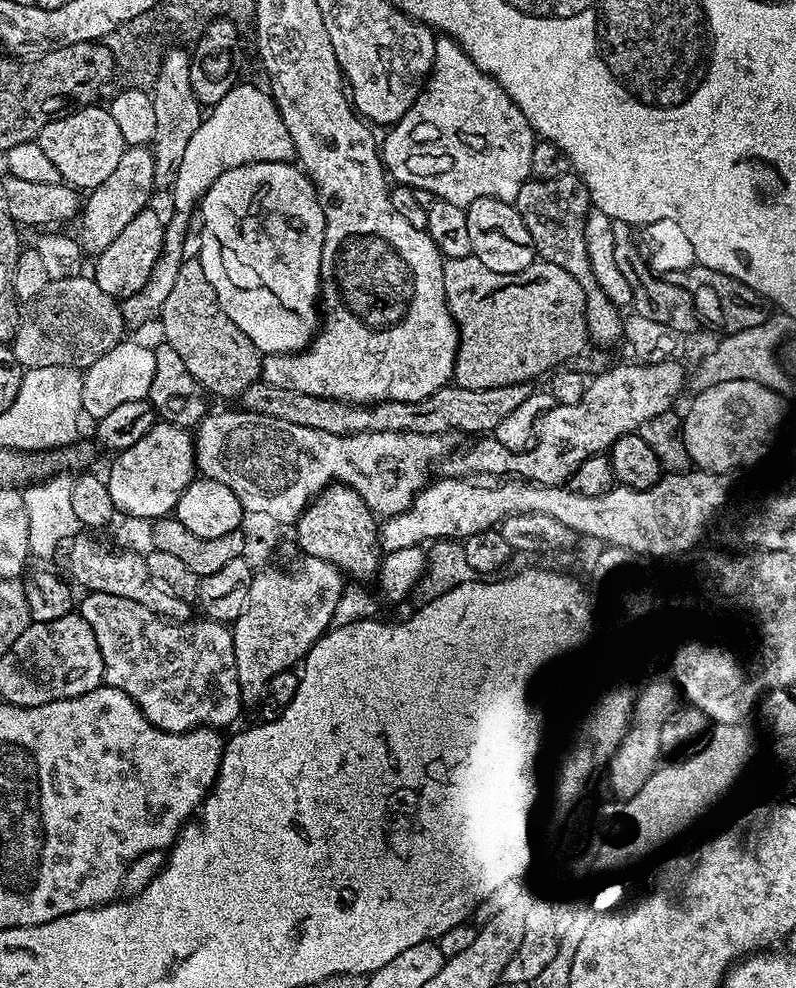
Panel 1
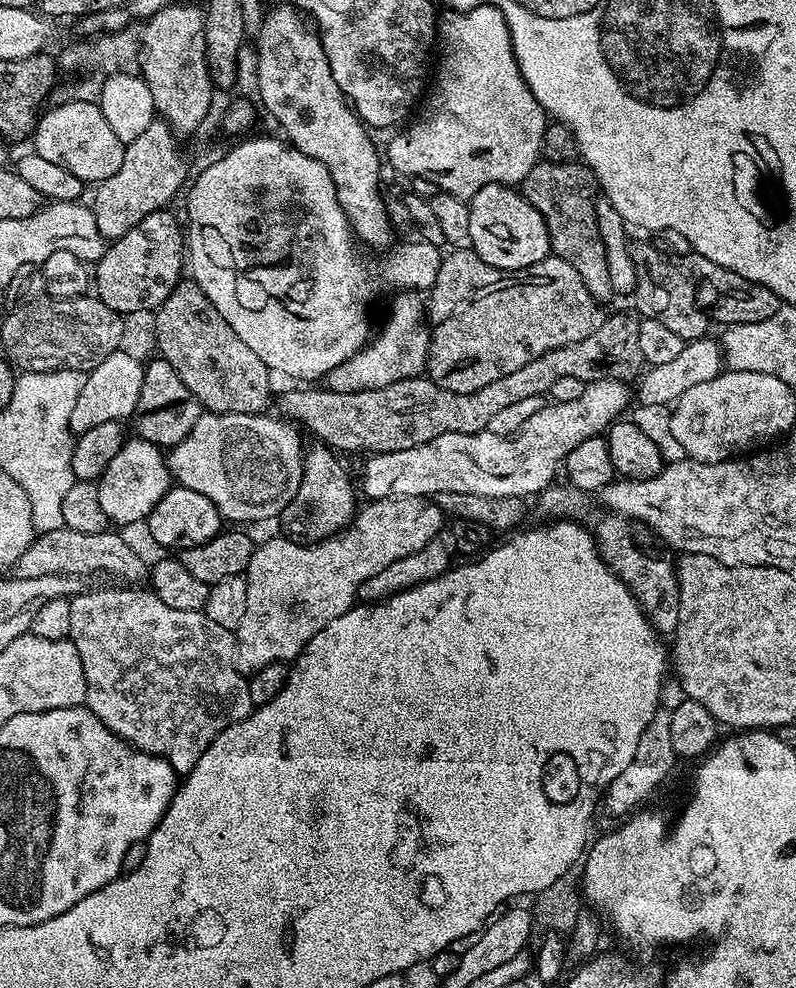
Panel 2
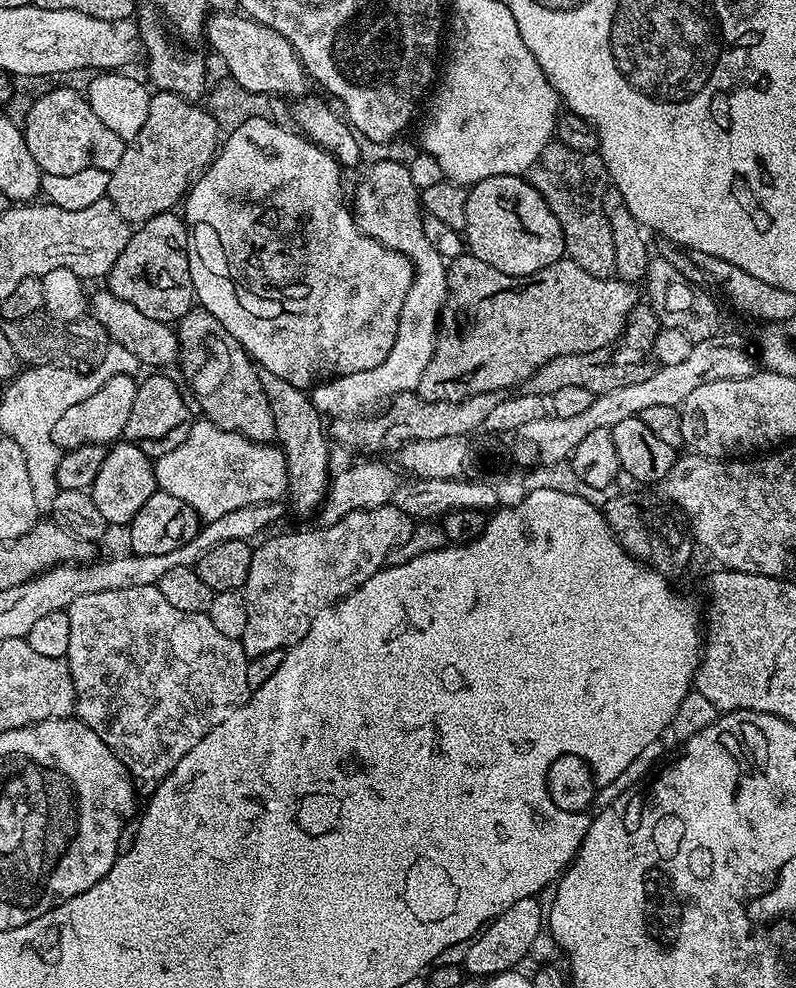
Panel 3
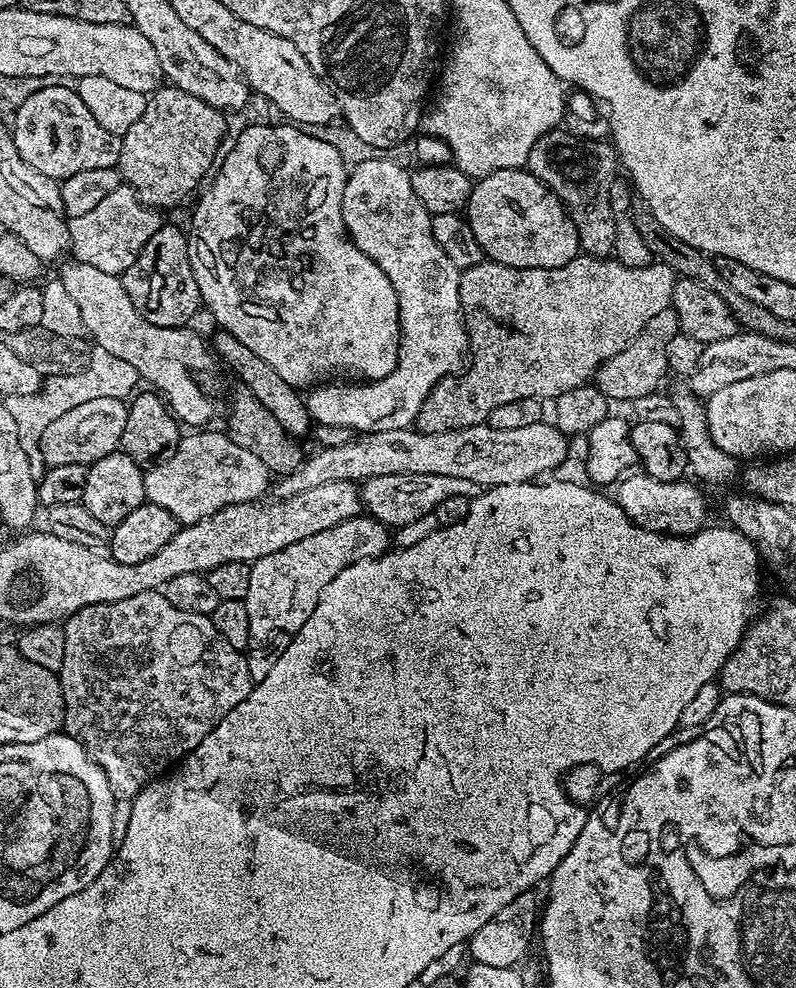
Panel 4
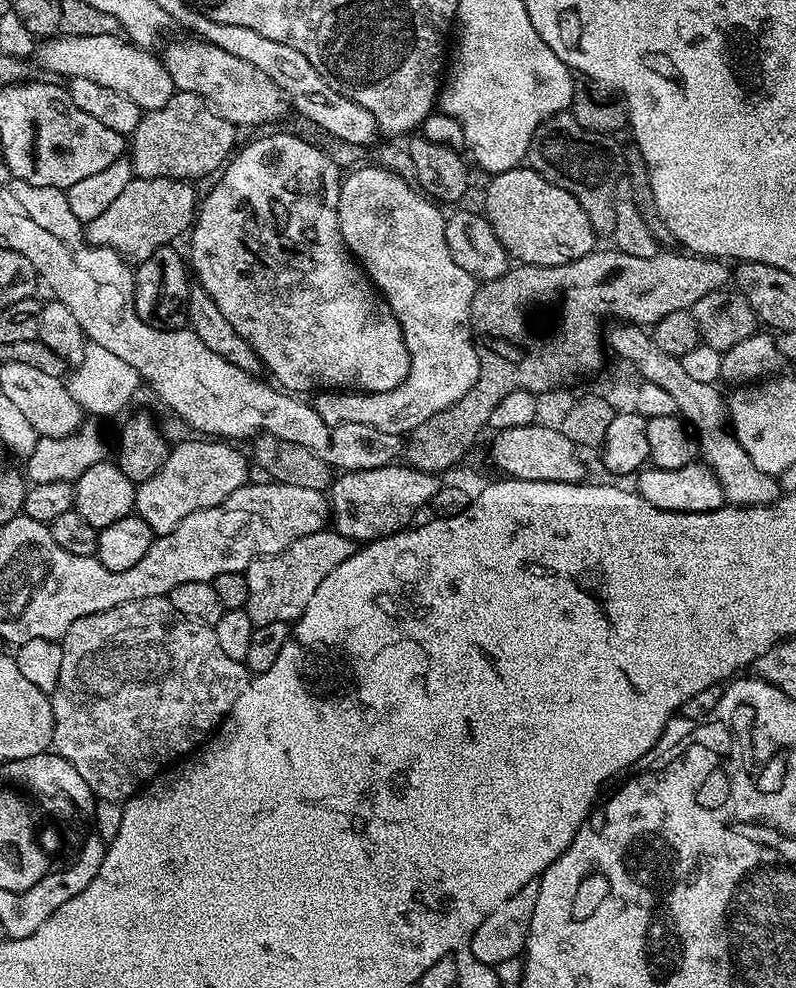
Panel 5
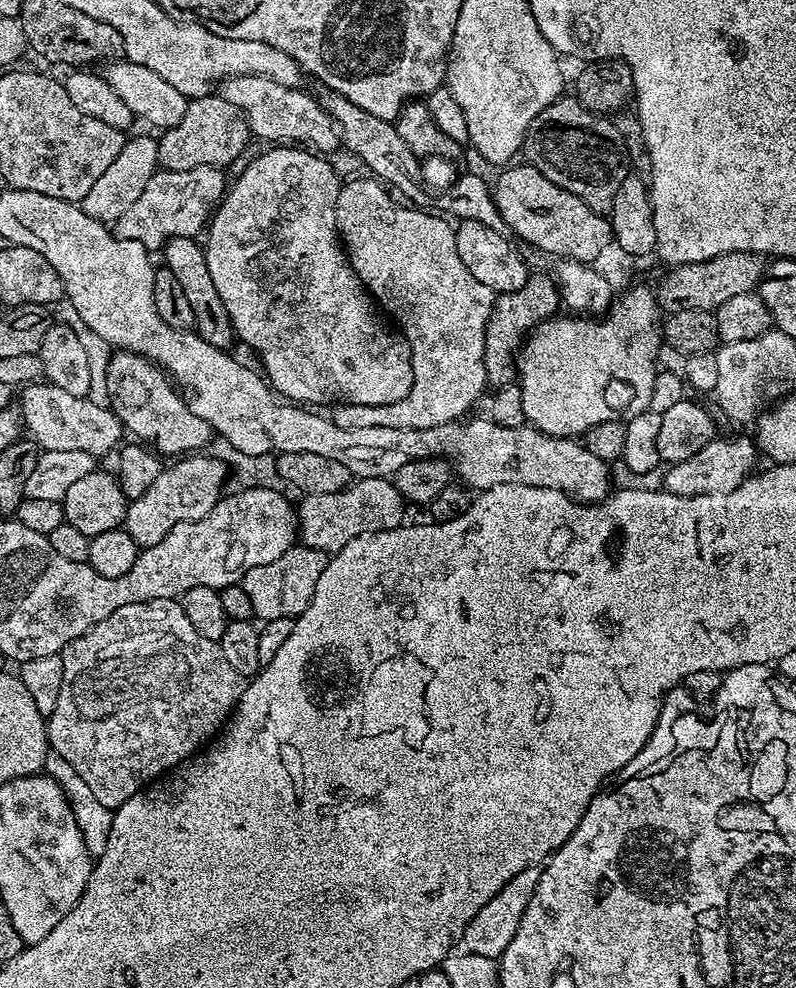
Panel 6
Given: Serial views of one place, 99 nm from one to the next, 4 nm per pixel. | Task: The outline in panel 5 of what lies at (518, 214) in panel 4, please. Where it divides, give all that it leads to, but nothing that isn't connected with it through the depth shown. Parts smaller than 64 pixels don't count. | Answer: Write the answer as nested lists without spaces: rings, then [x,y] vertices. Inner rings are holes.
[[[527,166],[497,172],[489,180],[492,181],[484,192],[482,214],[494,234],[498,234],[498,242],[502,242],[513,261],[534,266],[562,266],[597,251],[598,237],[590,226],[590,220],[586,218],[586,212],[582,210],[582,206],[578,206],[578,198],[574,198],[574,194],[566,194],[562,186],[554,186],[546,178],[542,178],[542,174]]]

